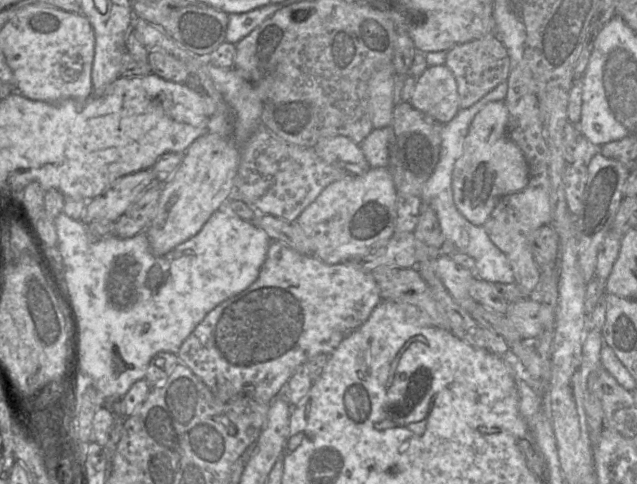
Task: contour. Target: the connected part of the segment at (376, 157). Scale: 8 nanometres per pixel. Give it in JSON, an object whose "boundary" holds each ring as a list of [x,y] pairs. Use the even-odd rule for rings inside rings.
{"boundary":[[[391,125],[373,129],[360,144],[366,161],[371,168],[388,167],[389,147],[394,140],[394,129]]]}

